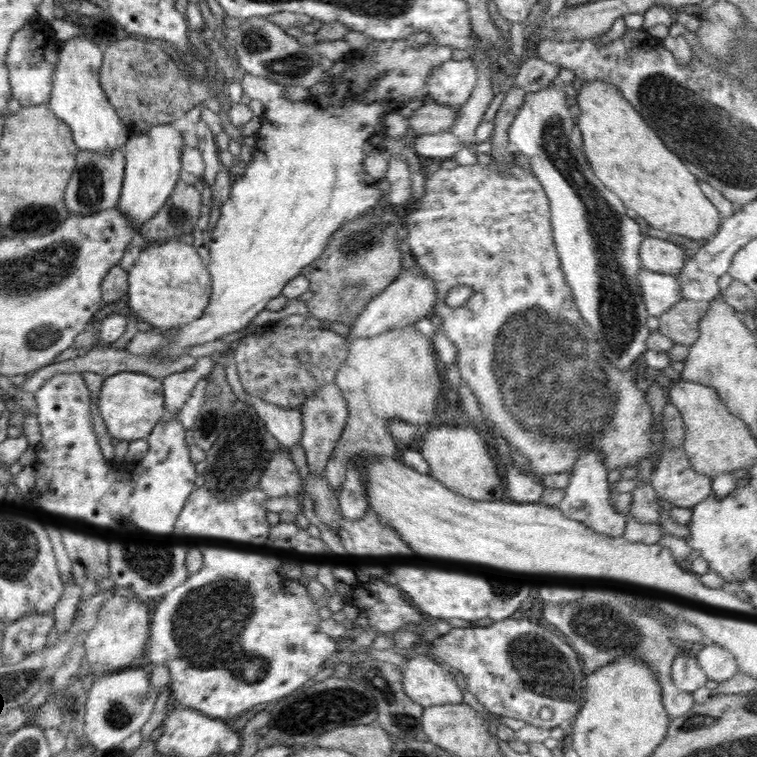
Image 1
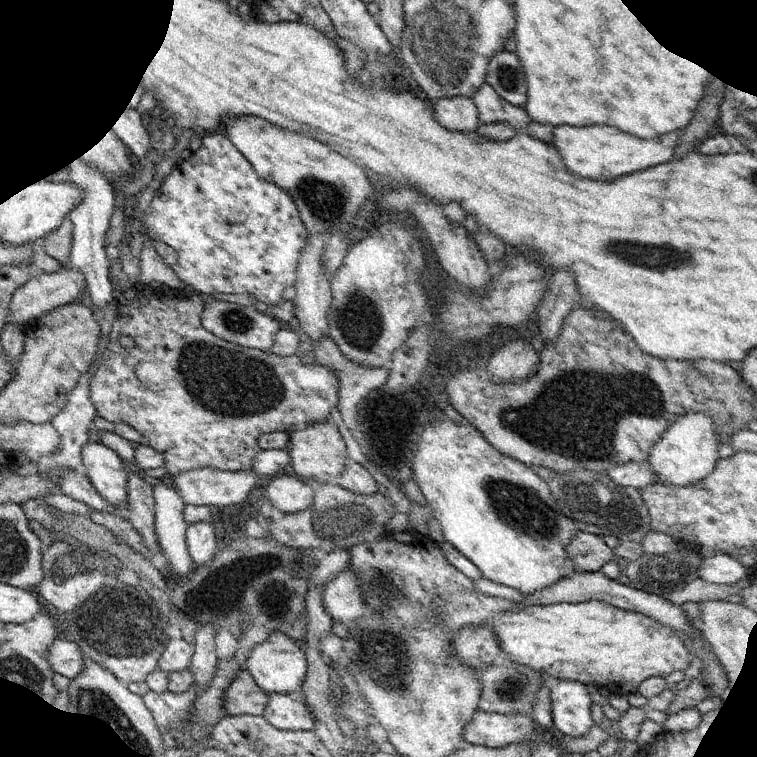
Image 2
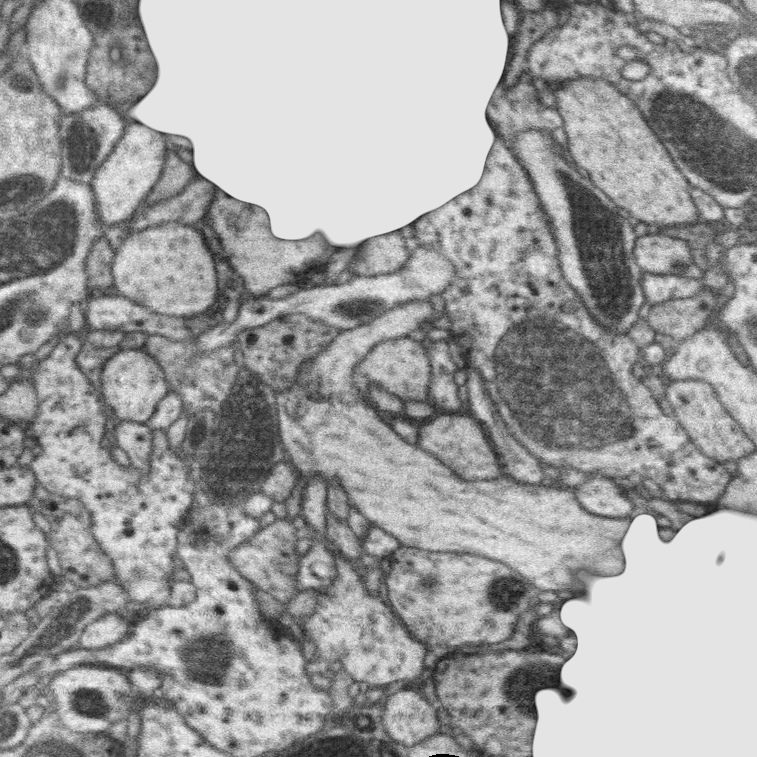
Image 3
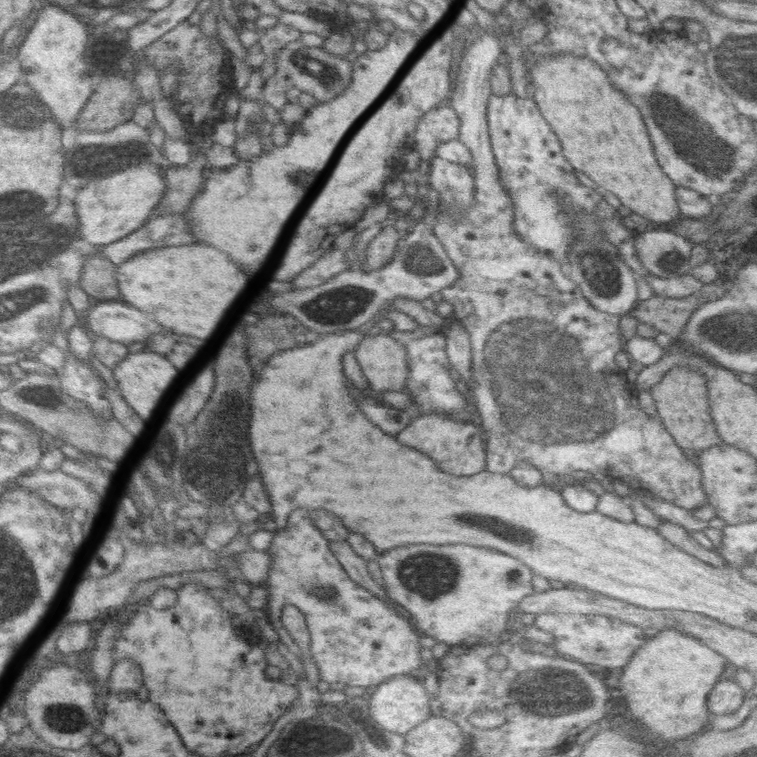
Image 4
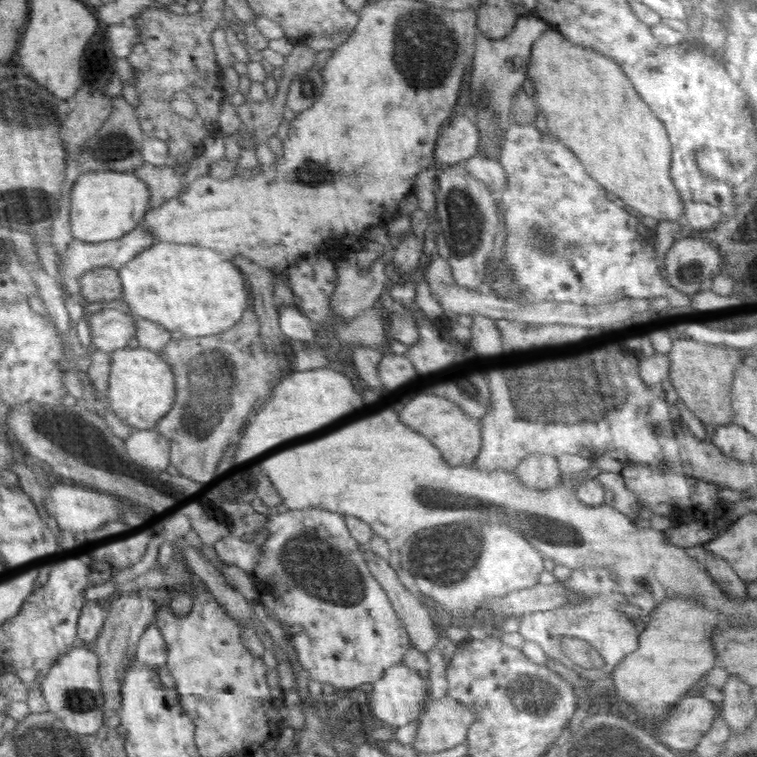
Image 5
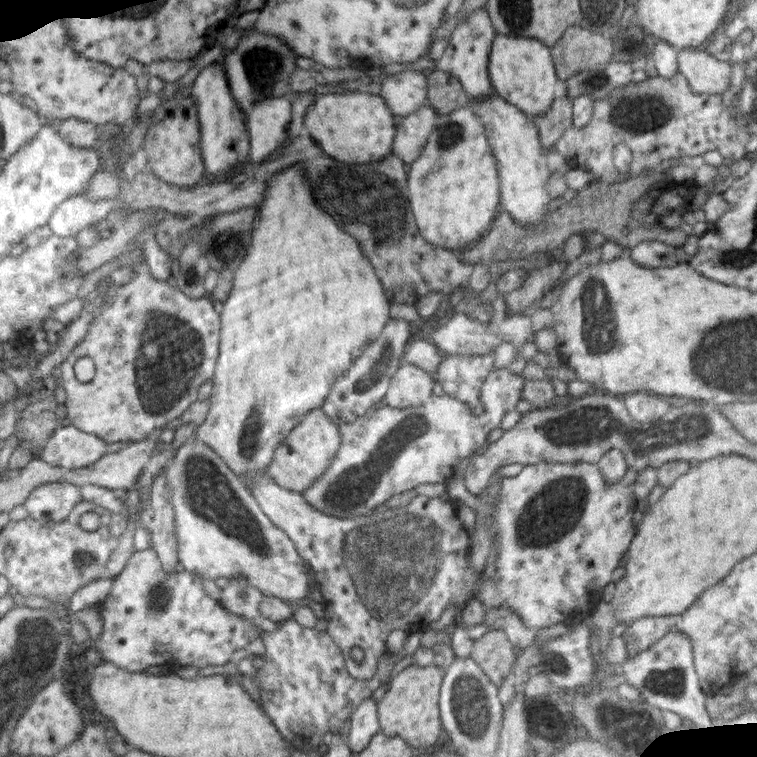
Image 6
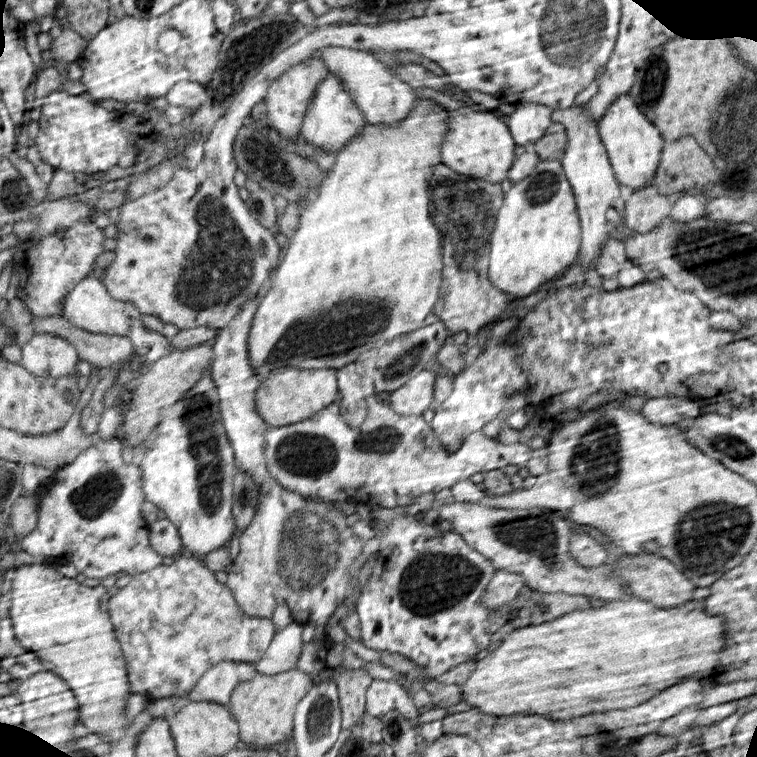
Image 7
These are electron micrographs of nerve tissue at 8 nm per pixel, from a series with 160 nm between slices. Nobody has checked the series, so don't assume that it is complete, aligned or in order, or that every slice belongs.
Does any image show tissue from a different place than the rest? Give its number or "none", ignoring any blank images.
2

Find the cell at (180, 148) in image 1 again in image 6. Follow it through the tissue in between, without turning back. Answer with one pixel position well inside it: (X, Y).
(523, 73)

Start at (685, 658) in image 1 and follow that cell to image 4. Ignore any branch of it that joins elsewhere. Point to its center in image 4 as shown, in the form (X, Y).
(727, 697)

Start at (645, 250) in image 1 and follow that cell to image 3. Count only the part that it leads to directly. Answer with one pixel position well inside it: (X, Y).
(656, 253)

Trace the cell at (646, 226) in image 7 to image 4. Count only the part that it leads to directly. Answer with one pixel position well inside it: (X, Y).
(185, 182)

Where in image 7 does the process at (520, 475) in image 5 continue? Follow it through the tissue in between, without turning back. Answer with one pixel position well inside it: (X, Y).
(186, 467)

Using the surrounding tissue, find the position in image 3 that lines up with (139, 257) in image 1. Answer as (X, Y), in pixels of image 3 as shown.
(128, 234)

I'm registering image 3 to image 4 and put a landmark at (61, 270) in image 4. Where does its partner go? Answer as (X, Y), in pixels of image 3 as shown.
(63, 267)

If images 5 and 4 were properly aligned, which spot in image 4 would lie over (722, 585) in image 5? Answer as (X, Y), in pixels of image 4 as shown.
(728, 587)

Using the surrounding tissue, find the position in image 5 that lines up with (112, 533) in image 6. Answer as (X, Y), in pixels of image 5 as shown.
(491, 655)

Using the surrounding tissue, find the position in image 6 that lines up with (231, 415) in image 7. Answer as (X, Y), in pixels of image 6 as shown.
(245, 489)

